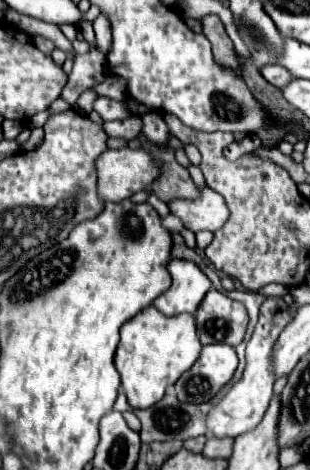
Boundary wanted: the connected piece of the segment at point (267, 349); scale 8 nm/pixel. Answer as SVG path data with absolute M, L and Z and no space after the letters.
M266 297L264 299L264 303L260 307L260 319L258 319L254 333L252 333L252 339L248 341L248 347L246 347L244 375L238 383L232 385L232 389L226 393L226 397L208 413L206 425L208 425L210 435L238 437L262 421L262 417L268 409L270 397L272 397L274 381L276 381L274 367L272 367L272 349L274 349L274 343L276 343L280 331L290 323L290 319L292 319L292 311L284 303L282 297Z

